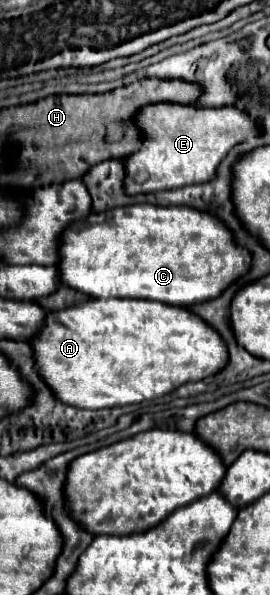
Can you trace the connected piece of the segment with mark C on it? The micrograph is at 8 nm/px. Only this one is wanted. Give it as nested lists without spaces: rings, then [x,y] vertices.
[[[129,205],[105,213],[91,213],[87,219],[69,225],[61,241],[61,281],[69,287],[93,297],[119,299],[151,299],[167,305],[191,307],[217,299],[233,281],[249,271],[251,253],[235,243],[231,229],[207,211],[197,211],[185,205]]]

